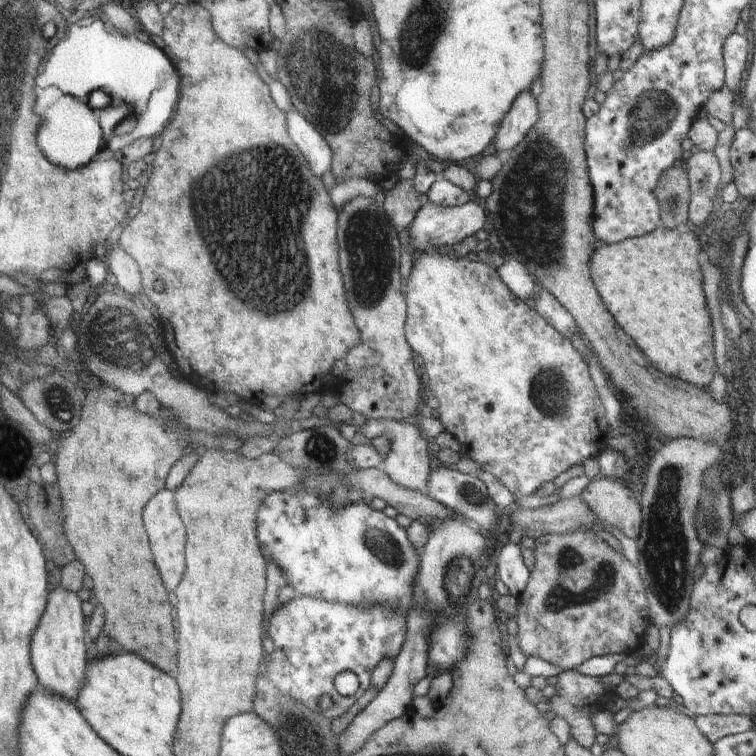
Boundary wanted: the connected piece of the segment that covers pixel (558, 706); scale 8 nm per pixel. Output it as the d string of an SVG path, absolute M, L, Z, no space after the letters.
M562 671L557 675L557 683L555 684L556 693L546 702L544 708L553 716L559 716L566 720L566 724L570 726L571 736L580 746L590 748L596 741L598 732L592 724L592 716L594 712L608 710L607 703L617 696L616 687L606 686L602 681L602 677L591 677L574 671Z

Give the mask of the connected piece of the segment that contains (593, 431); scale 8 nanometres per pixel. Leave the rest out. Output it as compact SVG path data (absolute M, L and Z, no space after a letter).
M435 250L428 253L415 254L414 264L408 282L405 285L405 294L408 305L407 337L412 350L421 360L429 395L435 396L440 402L438 419L446 430L446 435L454 437L461 446L459 452L469 456L482 470L492 473L504 486L520 500L519 496L528 496L544 482L554 480L558 474L576 466L582 465L588 458L598 457L609 446L608 419L602 406L598 392L594 390L590 372L586 361L577 352L568 337L564 337L537 311L520 300L499 277L497 269L482 261L466 259L451 259L442 257Z

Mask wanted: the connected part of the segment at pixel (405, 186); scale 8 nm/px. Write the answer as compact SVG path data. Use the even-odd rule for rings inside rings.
M399 181L385 196L383 210L392 224L399 230L406 230L418 216L422 203L411 181Z

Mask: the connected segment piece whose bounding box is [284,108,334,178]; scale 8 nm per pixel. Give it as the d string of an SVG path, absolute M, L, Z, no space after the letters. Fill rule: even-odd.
M296 109L286 113L288 130L292 130L292 138L296 138L296 146L304 152L304 158L312 162L312 170L323 177L331 170L334 154L326 139Z

